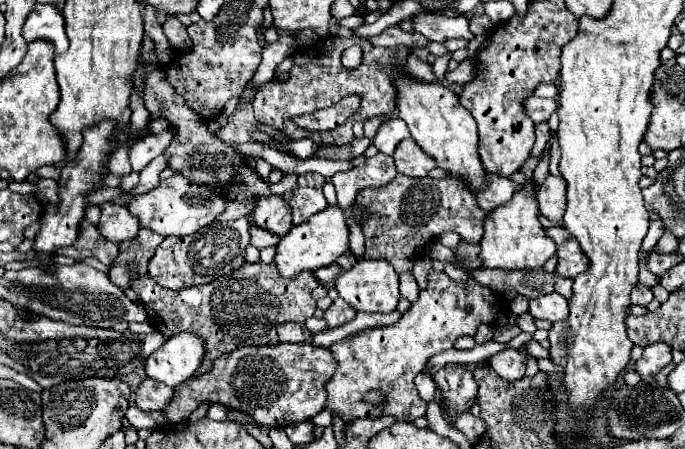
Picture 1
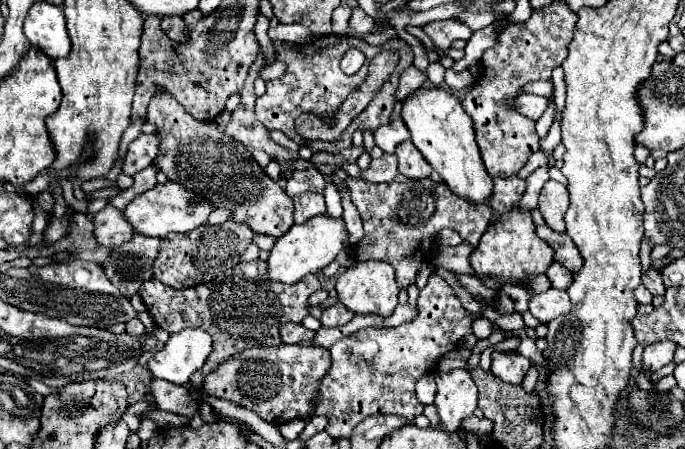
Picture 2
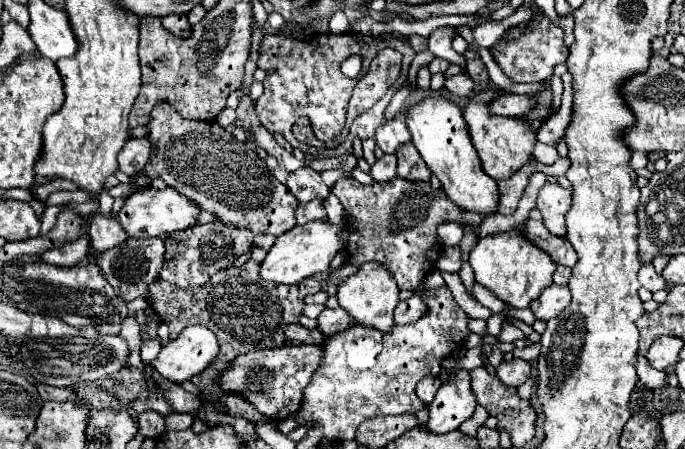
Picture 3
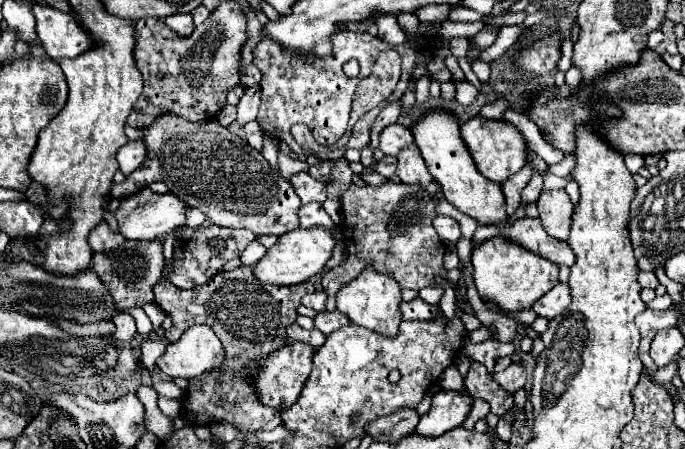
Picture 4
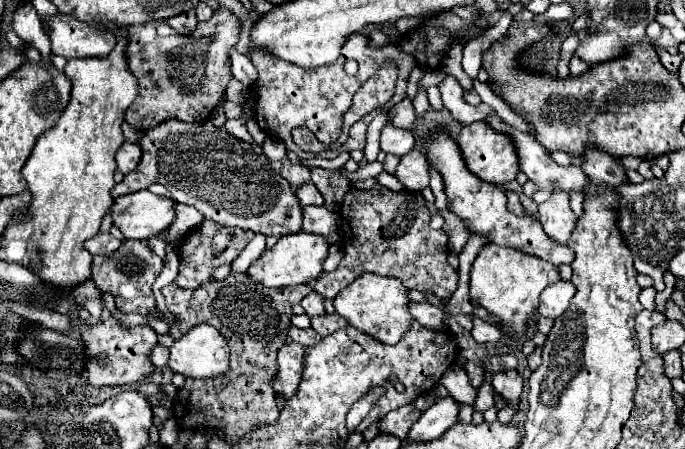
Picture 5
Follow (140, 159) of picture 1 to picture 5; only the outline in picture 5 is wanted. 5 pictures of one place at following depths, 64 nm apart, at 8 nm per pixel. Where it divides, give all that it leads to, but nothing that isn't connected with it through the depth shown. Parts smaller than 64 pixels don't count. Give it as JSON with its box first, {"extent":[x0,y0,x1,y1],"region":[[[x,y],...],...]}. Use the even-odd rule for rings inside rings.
{"extent":[116,142,140,174],"region":[[[124,142],[120,146],[120,150],[116,152],[116,164],[118,164],[118,170],[122,174],[128,174],[136,168],[136,164],[140,162],[140,146],[138,144],[130,144],[130,142]]]}

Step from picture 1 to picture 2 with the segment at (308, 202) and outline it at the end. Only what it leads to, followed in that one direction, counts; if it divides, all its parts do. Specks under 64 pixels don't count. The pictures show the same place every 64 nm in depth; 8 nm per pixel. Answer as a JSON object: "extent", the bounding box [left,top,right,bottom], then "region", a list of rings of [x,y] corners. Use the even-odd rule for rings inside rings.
{"extent":[294,194,326,224],"region":[[[300,194],[300,196],[294,196],[294,222],[296,224],[304,224],[306,220],[314,218],[314,216],[320,216],[320,214],[326,214],[326,206],[324,206],[324,196],[322,194]]]}

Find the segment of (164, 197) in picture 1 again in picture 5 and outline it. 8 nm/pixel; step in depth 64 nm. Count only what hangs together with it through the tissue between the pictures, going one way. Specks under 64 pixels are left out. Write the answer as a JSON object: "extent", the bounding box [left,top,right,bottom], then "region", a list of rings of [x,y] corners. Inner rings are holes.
{"extent":[112,190,174,240],"region":[[[140,190],[114,200],[112,222],[126,238],[144,240],[166,230],[174,220],[174,202],[170,198],[156,196],[148,190]]]}

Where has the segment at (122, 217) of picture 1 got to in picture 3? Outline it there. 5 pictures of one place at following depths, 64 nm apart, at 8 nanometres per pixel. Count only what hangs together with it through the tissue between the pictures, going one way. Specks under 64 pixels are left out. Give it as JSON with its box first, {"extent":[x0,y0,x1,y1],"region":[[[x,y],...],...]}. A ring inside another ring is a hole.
{"extent":[90,214,128,252],"region":[[[94,214],[90,220],[90,244],[96,252],[120,246],[128,236],[122,230],[122,226],[118,224],[116,216],[114,218],[104,218],[102,214]]]}

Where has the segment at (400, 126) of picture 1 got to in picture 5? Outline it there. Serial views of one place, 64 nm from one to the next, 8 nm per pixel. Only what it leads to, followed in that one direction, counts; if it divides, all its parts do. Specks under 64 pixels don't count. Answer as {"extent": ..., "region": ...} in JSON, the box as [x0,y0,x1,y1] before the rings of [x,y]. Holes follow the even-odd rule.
{"extent":[380,126,414,156],"region":[[[386,126],[386,128],[382,128],[380,146],[386,154],[390,152],[390,154],[396,154],[396,156],[404,156],[406,152],[410,152],[414,148],[414,136],[412,136],[410,130]]]}

